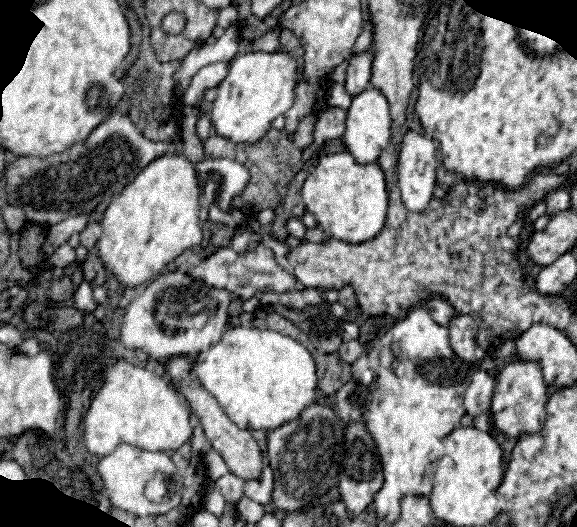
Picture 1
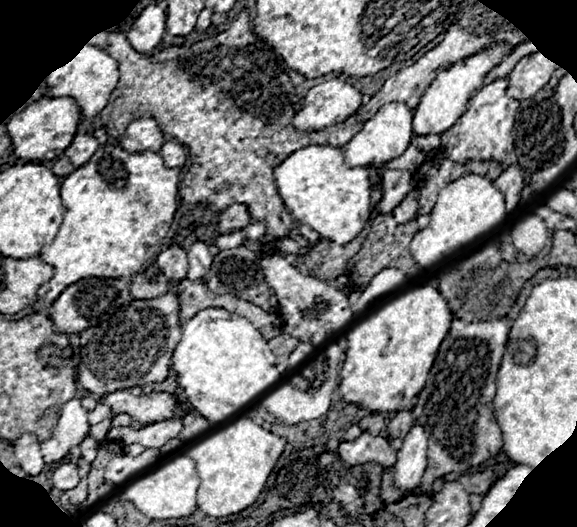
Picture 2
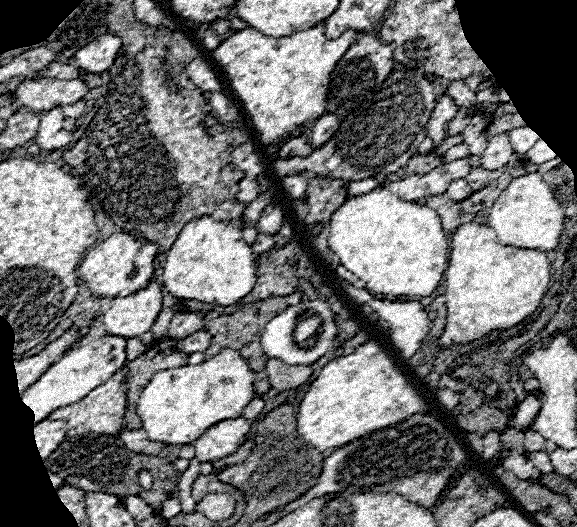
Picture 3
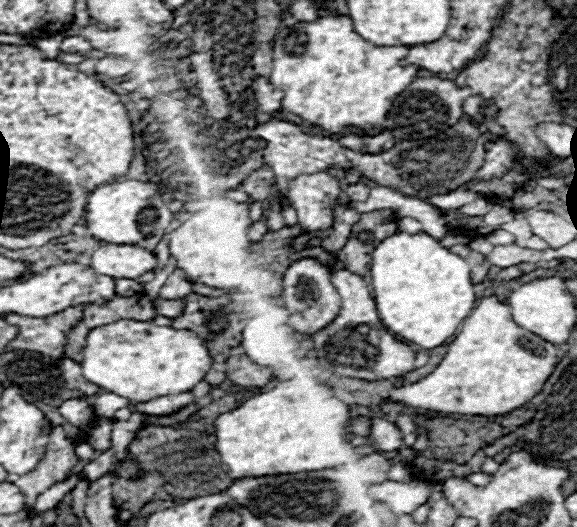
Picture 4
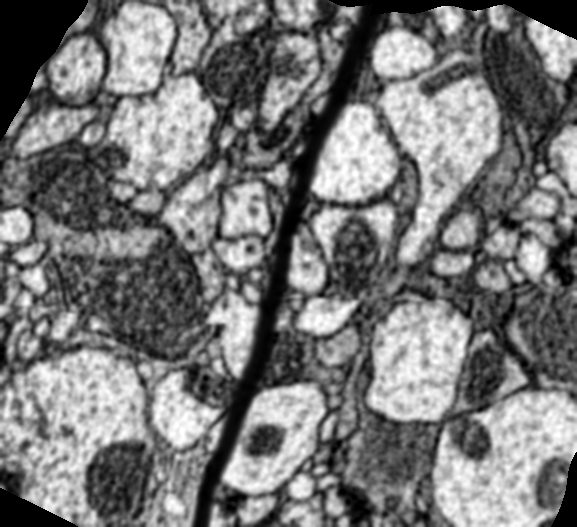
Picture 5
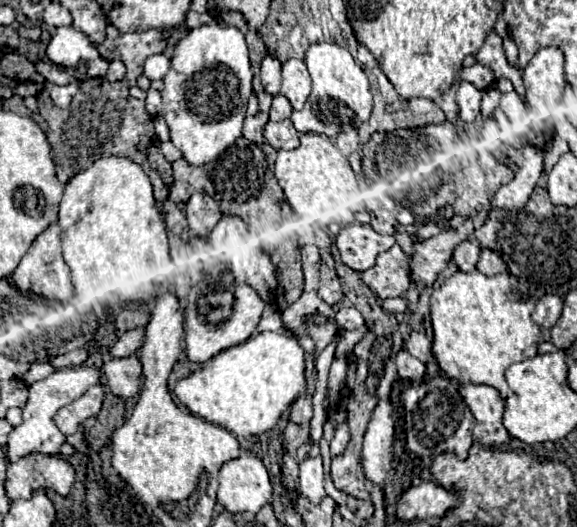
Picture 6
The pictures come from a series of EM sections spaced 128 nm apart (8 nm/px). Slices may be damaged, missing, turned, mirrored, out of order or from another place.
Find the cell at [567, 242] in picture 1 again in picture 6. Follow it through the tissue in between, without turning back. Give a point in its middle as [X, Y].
[545, 76]

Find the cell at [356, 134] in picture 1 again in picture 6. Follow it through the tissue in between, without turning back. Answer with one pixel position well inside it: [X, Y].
[296, 81]

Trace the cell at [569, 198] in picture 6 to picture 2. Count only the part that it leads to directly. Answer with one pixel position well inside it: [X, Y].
[150, 27]

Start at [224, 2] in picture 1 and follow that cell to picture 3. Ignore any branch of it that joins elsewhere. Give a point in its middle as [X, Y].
[171, 505]

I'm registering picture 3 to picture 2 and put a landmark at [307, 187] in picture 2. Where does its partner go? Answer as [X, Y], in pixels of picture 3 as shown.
[209, 242]

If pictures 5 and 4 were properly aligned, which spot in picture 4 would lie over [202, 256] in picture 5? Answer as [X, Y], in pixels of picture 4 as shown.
[263, 169]

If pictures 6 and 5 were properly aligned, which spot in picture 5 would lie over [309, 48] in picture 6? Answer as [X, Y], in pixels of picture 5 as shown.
[192, 458]

